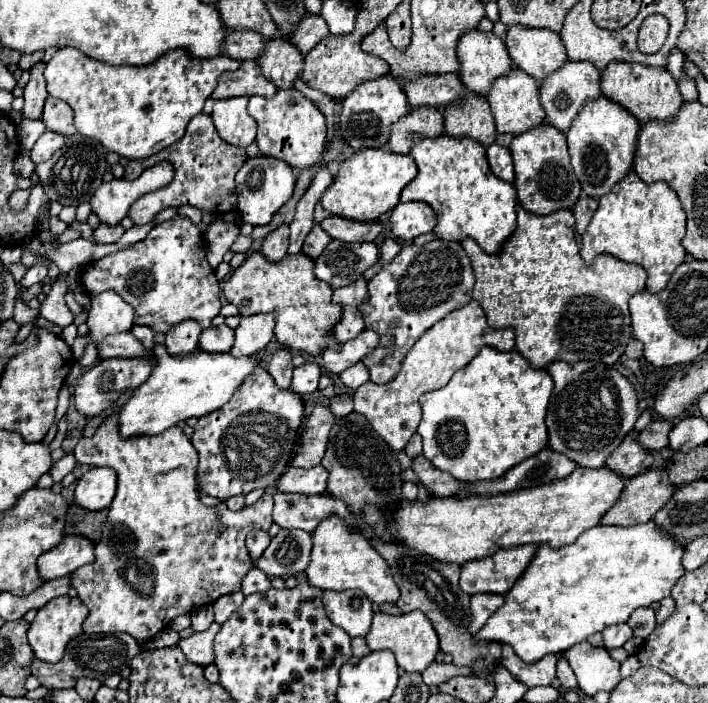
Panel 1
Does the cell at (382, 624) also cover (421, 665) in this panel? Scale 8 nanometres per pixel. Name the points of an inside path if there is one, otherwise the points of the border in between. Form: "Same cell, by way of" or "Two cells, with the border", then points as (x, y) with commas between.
Same cell, by way of (408, 643)

